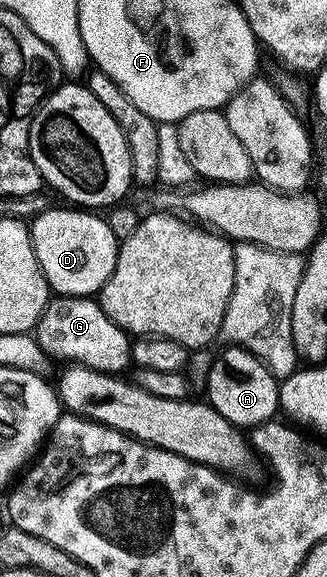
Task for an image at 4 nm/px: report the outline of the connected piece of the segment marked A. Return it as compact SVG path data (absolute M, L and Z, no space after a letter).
M230 346L225 351L217 359L214 358L207 376L209 403L223 418L245 431L274 420L280 412L280 384L270 366L239 346Z

